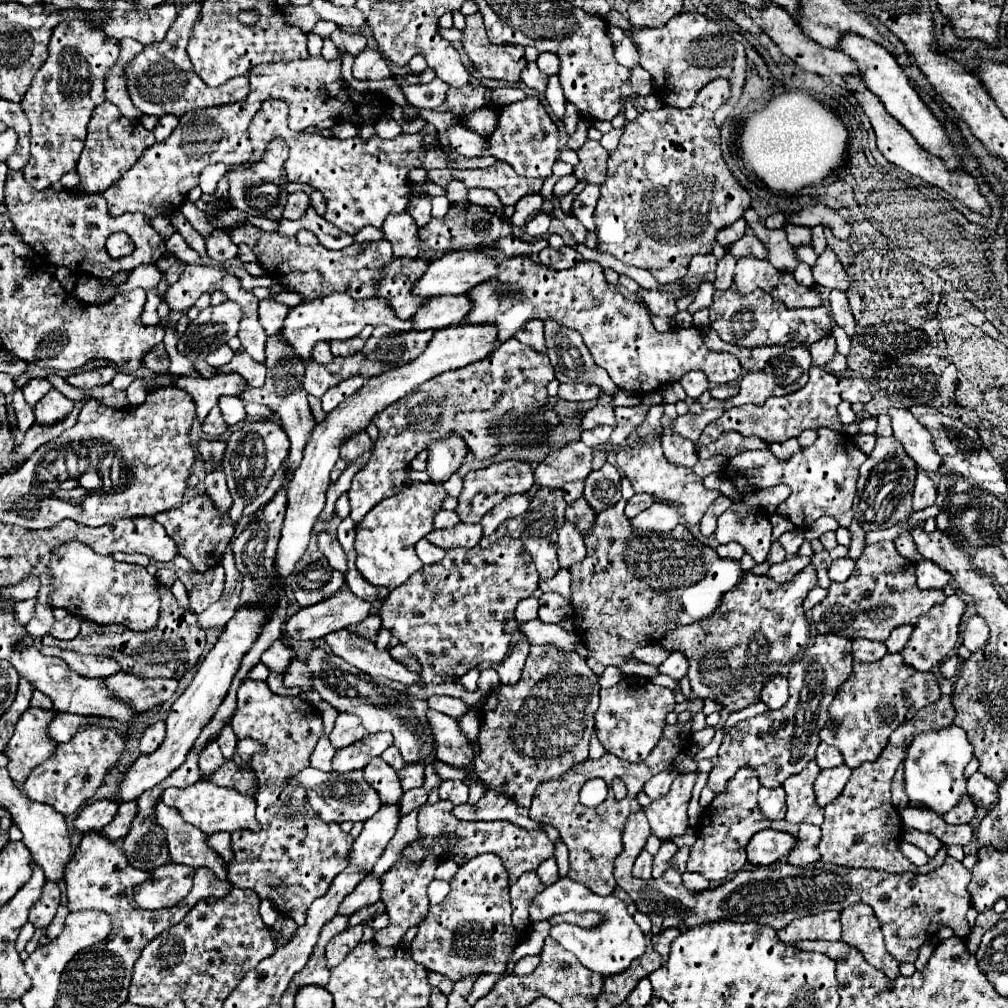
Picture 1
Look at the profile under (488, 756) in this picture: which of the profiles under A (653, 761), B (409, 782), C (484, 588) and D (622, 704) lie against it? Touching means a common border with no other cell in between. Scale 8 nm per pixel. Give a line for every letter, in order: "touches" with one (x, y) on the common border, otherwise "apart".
A: touches (554, 778)
B: apart
C: touches (562, 649)
D: touches (596, 710)

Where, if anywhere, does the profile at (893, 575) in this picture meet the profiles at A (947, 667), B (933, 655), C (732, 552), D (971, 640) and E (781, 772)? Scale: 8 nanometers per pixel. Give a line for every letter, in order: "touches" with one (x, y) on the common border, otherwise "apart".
A: apart
B: touches (929, 610)
C: apart
D: apart
E: touches (834, 633)

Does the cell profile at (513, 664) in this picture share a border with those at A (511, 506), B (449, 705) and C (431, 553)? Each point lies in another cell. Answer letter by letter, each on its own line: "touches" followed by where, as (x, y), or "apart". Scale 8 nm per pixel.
A: apart
B: apart
C: apart

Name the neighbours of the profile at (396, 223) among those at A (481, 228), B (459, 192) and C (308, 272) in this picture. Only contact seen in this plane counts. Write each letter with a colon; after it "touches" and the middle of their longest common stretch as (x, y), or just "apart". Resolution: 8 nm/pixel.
A: touches (418, 237)
B: apart
C: touches (390, 246)

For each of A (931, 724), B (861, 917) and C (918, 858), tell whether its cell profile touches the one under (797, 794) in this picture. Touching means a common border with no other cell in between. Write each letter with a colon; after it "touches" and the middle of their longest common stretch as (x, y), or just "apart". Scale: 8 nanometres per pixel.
A: touches (823, 816)
B: apart
C: apart

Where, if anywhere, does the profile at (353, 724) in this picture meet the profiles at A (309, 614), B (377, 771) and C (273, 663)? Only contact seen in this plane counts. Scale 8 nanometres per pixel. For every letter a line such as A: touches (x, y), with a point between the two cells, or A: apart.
A: apart
B: apart
C: apart

